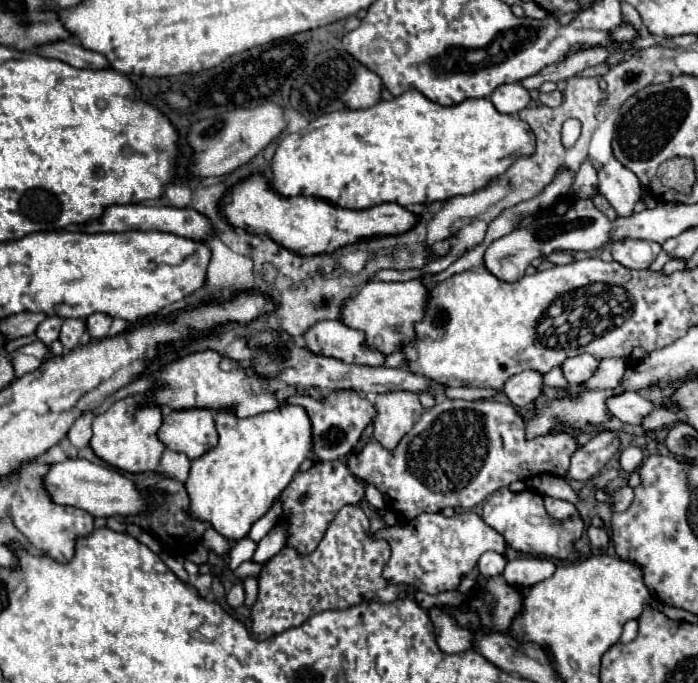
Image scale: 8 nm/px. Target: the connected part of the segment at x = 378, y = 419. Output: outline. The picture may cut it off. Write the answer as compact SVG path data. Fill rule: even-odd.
M388 391L374 399L374 439L392 449L424 413L418 395L412 391Z

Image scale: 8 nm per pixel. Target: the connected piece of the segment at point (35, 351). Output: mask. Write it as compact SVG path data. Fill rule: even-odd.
M36 339L34 343L30 343L30 345L24 345L24 347L20 347L18 349L20 353L26 353L26 355L34 355L34 357L38 357L38 359L44 359L44 357L48 357L48 345L44 345L40 339Z

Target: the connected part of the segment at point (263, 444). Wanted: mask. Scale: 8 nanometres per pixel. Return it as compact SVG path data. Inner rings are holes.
M282 387L276 399L282 403L276 411L254 417L238 417L234 407L224 407L216 413L218 445L192 461L186 491L190 495L190 513L196 519L210 521L212 527L226 539L242 539L248 535L252 523L260 519L284 487L292 481L300 463L312 455L312 423L304 407L286 403L292 395L310 395L322 399L316 387L296 389Z

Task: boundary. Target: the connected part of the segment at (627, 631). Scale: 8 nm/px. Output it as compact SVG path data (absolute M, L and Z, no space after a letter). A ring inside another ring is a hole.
M630 619L630 621L624 625L624 633L622 633L620 641L622 641L622 643L630 643L636 635L638 635L638 619Z

